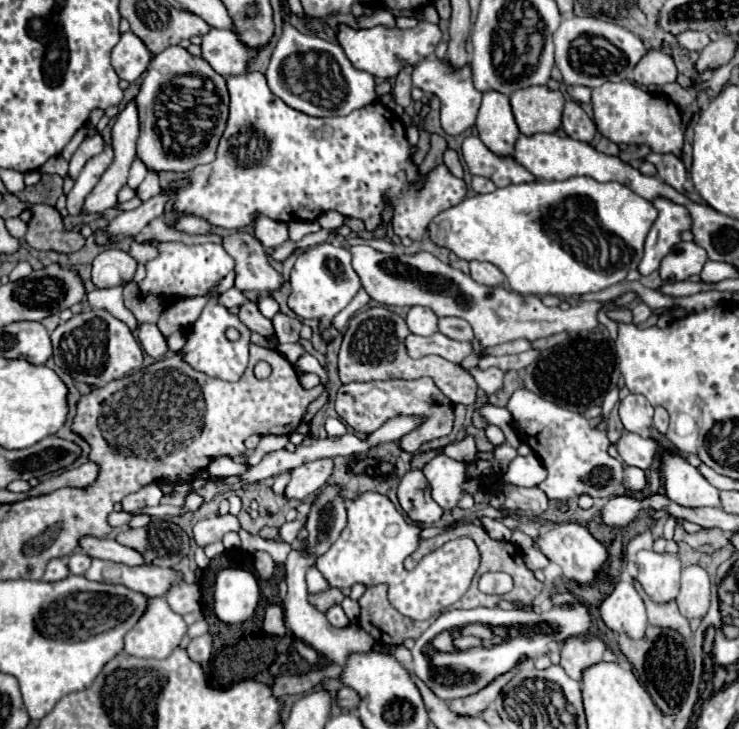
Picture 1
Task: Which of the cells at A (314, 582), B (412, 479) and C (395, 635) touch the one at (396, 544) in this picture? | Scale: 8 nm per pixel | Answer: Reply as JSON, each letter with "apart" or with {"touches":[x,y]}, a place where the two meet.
{"A":{"touches":[324,575]},"B":{"touches":[409,519]},"C":{"touches":[377,583]}}

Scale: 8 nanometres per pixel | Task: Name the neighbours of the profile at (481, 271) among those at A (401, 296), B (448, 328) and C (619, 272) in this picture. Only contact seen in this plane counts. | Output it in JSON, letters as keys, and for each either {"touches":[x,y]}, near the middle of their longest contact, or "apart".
{"A":{"touches":[482,283]},"B":"apart","C":{"touches":[493,264]}}

